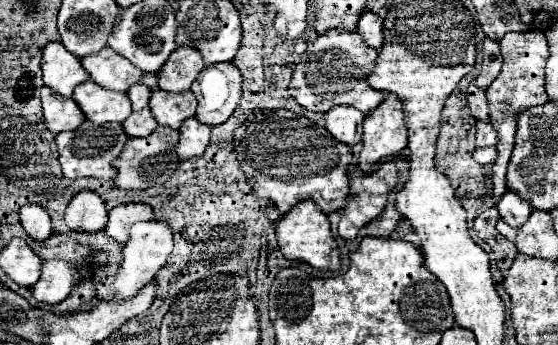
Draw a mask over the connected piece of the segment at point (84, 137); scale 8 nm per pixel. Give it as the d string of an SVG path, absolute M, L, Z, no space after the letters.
M84 121L76 131L66 131L56 135L58 145L58 161L62 167L64 177L78 179L78 177L94 177L94 179L114 179L116 169L110 165L112 159L118 157L124 143L128 141L128 135L124 133L122 125L108 123L104 127L98 127L90 121Z

